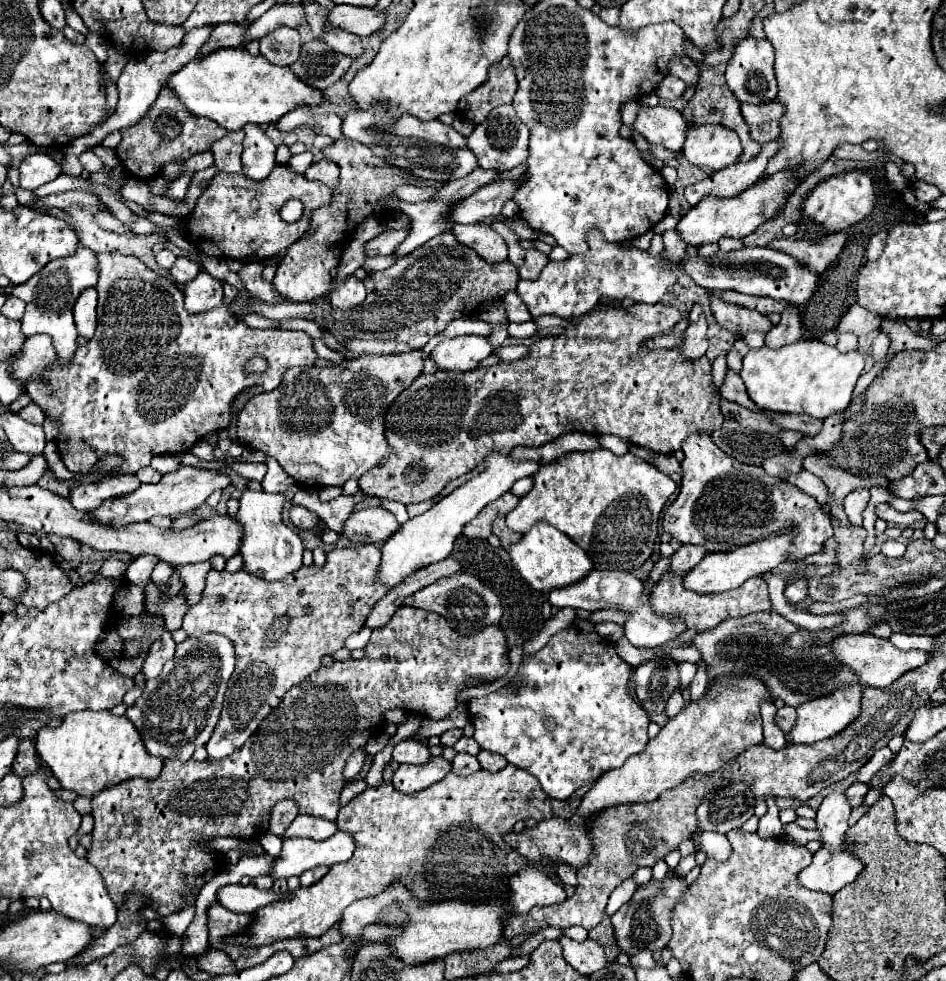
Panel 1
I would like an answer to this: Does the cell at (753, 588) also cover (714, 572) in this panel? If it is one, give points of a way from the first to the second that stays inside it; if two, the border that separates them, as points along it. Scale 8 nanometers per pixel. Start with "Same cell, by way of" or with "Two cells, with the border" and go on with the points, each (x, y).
Two cells, with the border (682, 576), (682, 583), (686, 589), (702, 595), (715, 595), (737, 590), (748, 579), (762, 576)

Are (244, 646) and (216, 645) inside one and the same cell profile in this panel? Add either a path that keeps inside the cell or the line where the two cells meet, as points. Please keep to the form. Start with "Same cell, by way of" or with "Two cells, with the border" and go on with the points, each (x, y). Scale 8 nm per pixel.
Two cells, with the border (187, 638), (198, 638), (204, 633), (217, 633), (227, 637), (234, 644), (235, 667), (231, 680), (228, 681), (227, 692), (224, 693), (223, 700)

